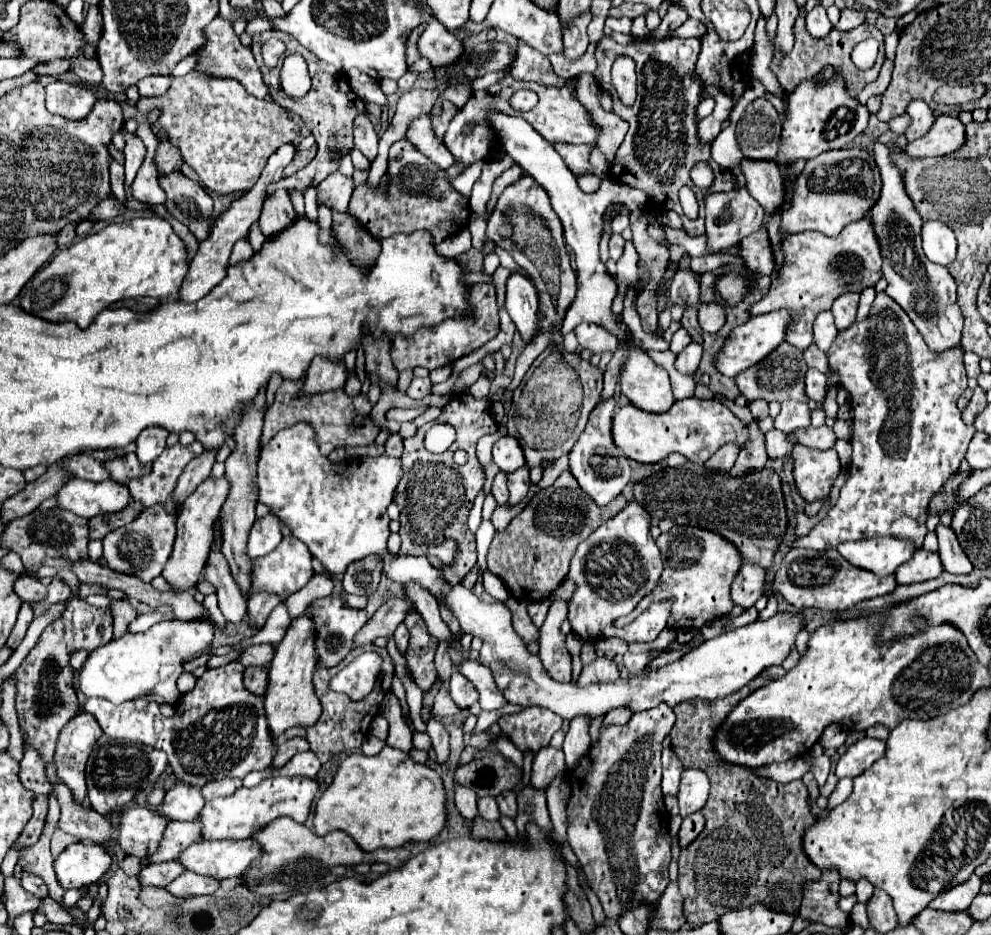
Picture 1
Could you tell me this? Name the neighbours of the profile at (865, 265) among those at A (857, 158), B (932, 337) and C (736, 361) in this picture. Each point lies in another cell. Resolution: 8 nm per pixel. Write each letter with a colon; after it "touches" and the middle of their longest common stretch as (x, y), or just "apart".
A: touches (823, 233)
B: touches (878, 245)
C: touches (776, 310)

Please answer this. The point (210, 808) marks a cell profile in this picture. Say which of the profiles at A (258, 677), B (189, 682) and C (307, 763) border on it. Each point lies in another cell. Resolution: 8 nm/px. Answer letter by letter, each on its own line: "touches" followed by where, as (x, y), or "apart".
A: apart
B: apart
C: touches (276, 776)

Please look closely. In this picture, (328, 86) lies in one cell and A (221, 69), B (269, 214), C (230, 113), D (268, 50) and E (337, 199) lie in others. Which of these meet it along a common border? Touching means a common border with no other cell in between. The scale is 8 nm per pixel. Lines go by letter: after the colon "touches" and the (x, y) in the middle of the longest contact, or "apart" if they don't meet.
A: touches (263, 81)
B: touches (277, 192)
C: touches (280, 105)
D: touches (284, 45)
E: touches (327, 177)

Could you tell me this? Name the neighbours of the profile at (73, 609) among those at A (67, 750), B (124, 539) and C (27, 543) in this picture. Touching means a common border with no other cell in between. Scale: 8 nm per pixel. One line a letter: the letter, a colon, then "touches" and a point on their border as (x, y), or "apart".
A: touches (60, 732)
B: apart
C: apart

